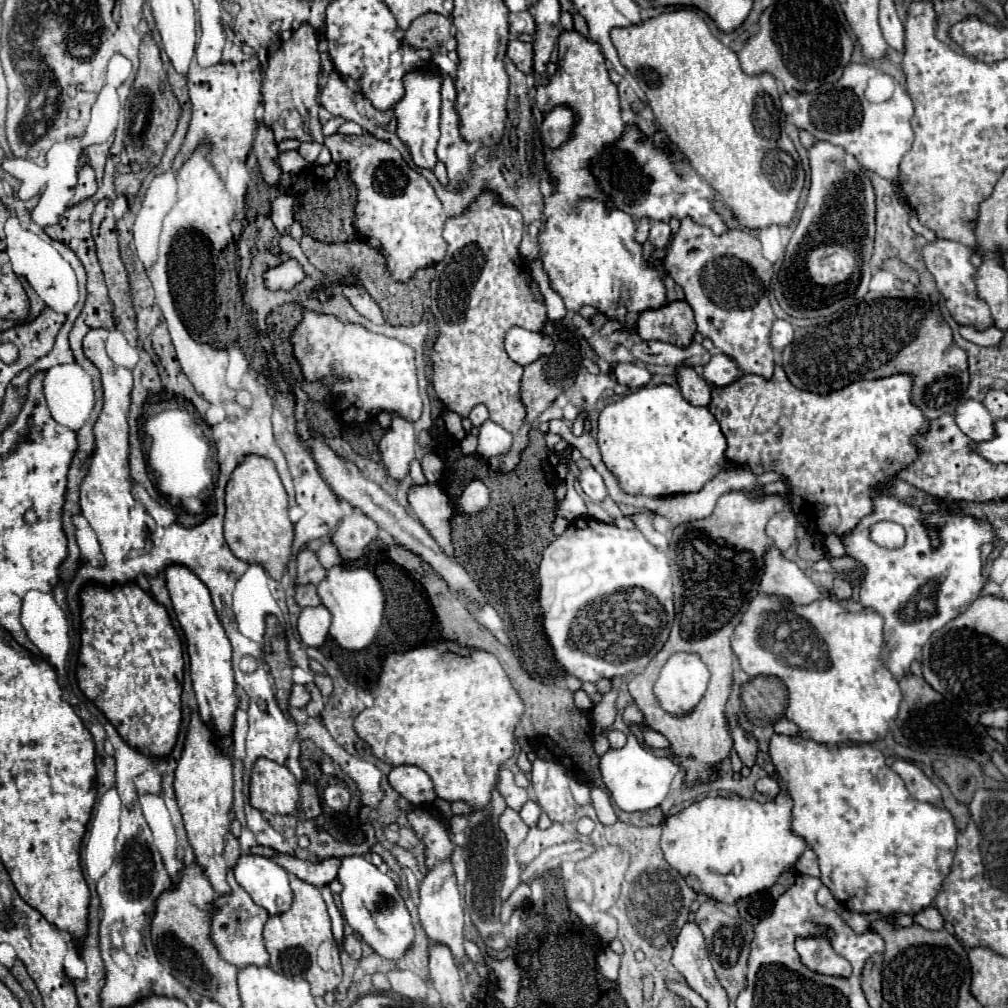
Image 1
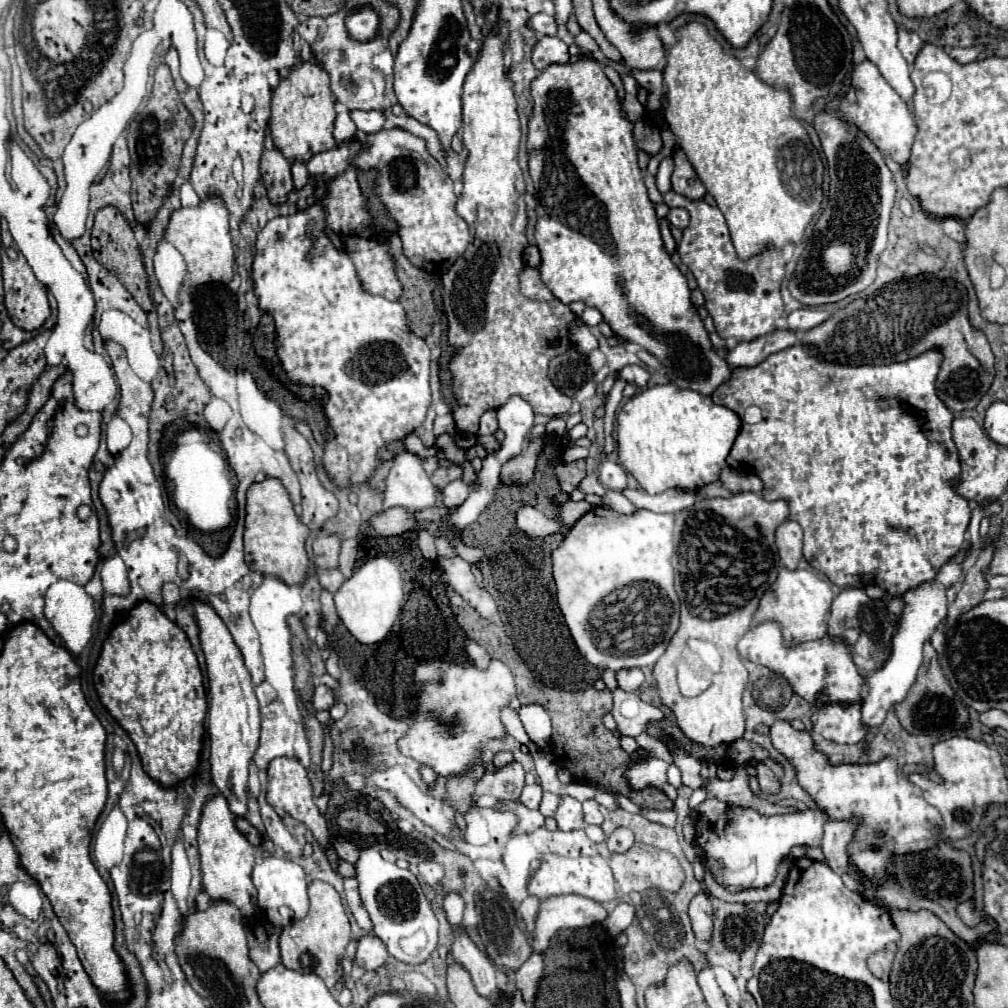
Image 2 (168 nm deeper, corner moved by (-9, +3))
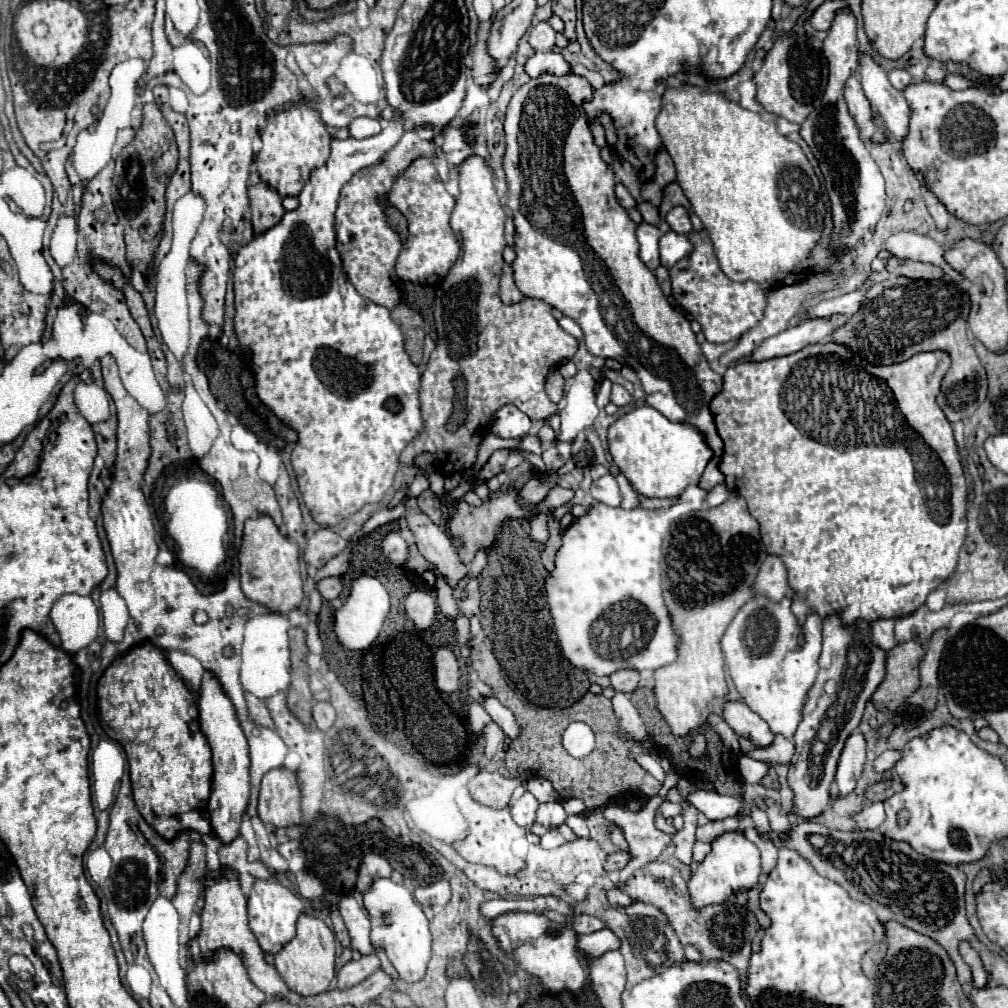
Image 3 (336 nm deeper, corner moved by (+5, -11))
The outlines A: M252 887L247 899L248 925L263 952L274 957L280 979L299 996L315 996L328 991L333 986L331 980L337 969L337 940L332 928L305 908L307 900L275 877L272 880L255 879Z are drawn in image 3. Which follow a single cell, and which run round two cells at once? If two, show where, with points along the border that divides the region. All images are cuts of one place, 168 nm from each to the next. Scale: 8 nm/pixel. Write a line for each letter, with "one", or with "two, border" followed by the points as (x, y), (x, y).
A: two, border (308, 911), (304, 912), (296, 920), (295, 934), (273, 956)

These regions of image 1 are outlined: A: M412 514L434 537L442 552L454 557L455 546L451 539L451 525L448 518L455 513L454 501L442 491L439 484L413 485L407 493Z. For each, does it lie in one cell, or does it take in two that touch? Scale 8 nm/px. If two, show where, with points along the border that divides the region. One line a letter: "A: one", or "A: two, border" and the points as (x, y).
A: one

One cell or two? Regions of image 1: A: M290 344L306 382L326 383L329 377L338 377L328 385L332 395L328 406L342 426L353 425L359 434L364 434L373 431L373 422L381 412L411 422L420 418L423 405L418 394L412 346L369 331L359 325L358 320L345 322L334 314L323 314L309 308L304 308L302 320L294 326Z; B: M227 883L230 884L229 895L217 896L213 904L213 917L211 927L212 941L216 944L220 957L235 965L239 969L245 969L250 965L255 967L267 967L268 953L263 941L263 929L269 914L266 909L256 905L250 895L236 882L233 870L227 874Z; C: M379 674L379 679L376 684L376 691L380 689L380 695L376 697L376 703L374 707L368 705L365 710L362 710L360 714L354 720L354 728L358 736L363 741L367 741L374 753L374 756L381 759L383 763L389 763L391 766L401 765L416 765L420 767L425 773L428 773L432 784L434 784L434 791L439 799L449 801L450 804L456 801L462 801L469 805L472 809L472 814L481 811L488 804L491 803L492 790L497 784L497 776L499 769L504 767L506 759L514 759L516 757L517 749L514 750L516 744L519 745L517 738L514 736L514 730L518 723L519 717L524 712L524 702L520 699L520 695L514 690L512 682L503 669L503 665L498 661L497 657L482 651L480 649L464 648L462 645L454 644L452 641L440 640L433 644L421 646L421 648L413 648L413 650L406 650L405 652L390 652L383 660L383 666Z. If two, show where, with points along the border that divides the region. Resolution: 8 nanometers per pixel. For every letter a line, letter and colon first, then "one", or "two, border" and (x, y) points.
A: one
B: one
C: one

